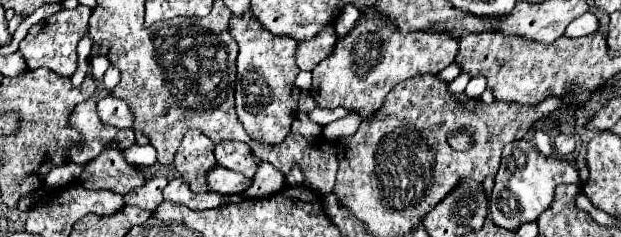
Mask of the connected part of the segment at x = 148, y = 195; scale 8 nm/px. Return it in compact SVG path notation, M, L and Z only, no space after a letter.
M152 176L142 186L134 188L132 192L128 192L124 196L124 204L138 206L142 210L154 212L158 208L158 204L164 200L162 198L162 190L164 190L166 184L168 184L168 180L164 176Z

